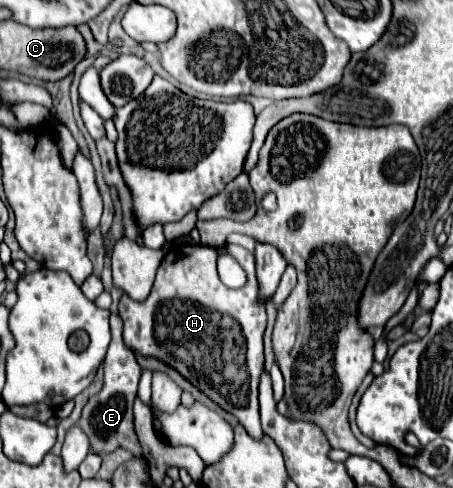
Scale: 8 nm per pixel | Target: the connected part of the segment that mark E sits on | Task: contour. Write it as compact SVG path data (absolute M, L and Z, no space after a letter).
M112 314L110 326L112 326L112 342L104 358L104 388L100 390L100 394L88 400L78 424L84 428L84 432L88 432L94 452L104 456L116 448L126 448L134 456L142 456L142 446L134 434L134 422L132 422L134 420L132 404L134 404L136 390L138 390L140 364L136 362L134 352L122 340L122 320L116 314Z

